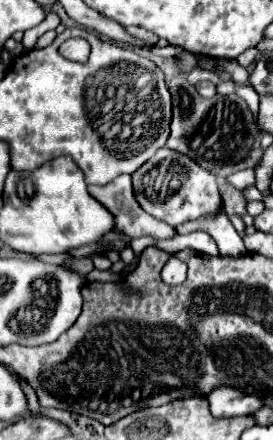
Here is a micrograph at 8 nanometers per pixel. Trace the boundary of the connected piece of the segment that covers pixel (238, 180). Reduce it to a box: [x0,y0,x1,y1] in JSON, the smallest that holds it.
[226,169,254,191]

